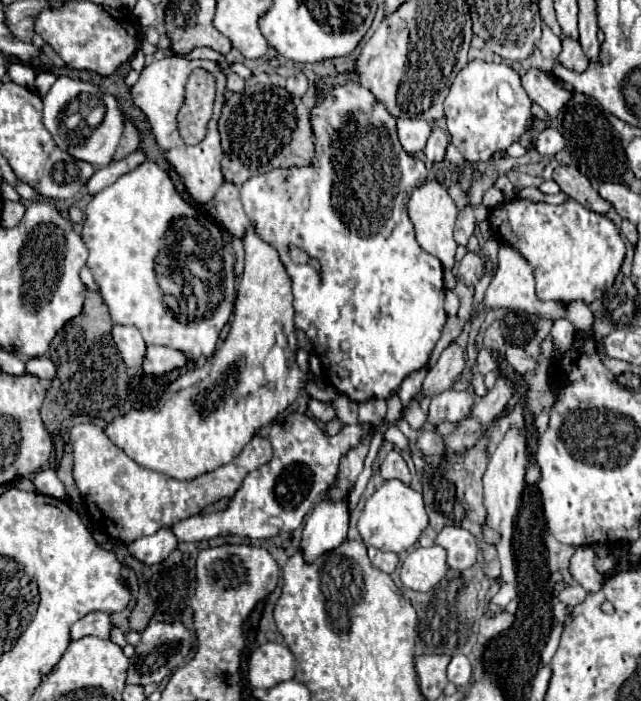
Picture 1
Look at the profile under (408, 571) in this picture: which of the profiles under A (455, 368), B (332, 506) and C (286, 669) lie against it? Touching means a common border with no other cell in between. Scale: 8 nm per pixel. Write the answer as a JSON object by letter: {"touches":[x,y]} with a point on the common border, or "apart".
{"A":"apart","B":"apart","C":"apart"}

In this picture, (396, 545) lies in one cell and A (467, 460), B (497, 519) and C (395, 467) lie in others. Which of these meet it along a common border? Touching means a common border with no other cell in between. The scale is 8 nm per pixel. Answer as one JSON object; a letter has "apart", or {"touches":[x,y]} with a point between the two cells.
{"A":{"touches":[426,515]},"B":"apart","C":{"touches":[396,479]}}

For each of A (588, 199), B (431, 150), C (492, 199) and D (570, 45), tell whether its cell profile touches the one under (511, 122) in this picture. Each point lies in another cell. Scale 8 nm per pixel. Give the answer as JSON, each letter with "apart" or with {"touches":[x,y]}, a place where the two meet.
{"A":"apart","B":{"touches":[447,132]},"C":"apart","D":"apart"}

